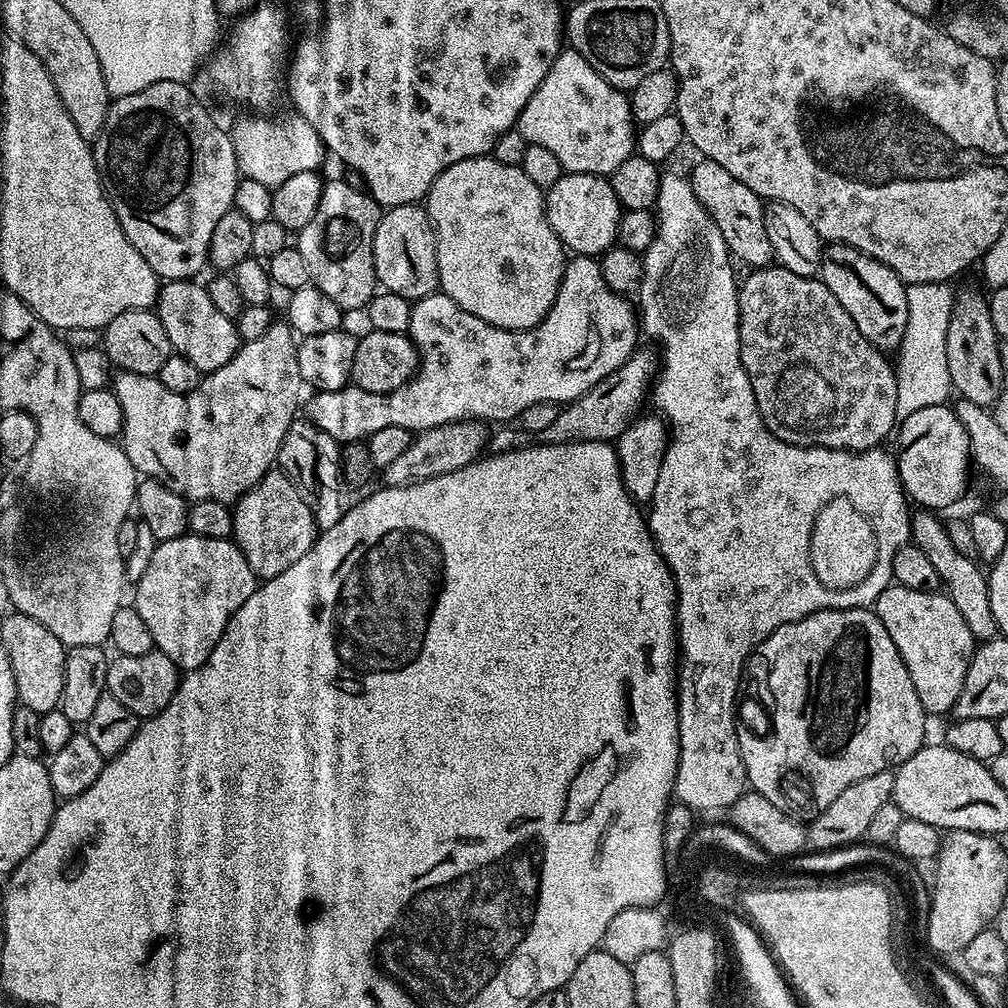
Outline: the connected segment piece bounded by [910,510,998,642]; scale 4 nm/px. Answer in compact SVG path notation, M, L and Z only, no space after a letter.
M932 510L912 512L911 543L916 544L918 550L922 550L926 558L930 558L934 570L938 570L941 585L946 589L950 602L958 606L958 614L962 614L966 626L970 626L970 634L973 638L980 642L993 639L998 629L994 622L994 610L990 610L990 590L985 569L973 557L958 554L954 542L950 542L947 523L943 519L940 521L936 516L939 515Z

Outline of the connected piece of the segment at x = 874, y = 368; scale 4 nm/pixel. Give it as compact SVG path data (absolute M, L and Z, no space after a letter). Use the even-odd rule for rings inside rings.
M779 266L749 271L738 291L740 311L740 353L750 378L756 405L764 424L778 439L803 448L842 448L864 452L883 445L897 427L898 386L891 359L879 352L854 326L854 318L842 310L842 302L830 294L824 281L794 274Z

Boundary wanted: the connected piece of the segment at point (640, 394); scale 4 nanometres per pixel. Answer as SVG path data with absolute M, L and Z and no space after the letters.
M651 347L643 348L633 352L632 357L622 367L614 370L614 374L602 378L602 382L590 386L586 394L561 407L558 418L554 418L554 422L550 422L546 430L538 433L539 439L546 444L570 444L574 440L612 442L617 436L621 436L628 428L629 421L641 411L640 403L649 399L658 371L657 353Z

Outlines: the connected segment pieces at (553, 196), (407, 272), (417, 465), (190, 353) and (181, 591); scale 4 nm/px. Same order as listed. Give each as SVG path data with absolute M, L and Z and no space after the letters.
M565 172L552 188L547 189L546 207L550 226L565 249L596 258L617 243L616 231L622 209L611 179L589 172Z
M419 203L389 208L381 215L372 243L372 261L377 285L383 291L398 294L410 302L437 291L440 279L436 261L436 231L432 229L427 211Z
M459 420L415 433L410 446L406 446L406 451L382 470L383 483L389 488L397 488L462 470L462 466L481 459L488 448L489 435L489 425L483 420Z
M195 279L170 280L160 285L160 295L156 298L154 311L156 317L162 322L166 329L166 338L170 338L170 346L175 355L186 358L186 362L191 362L193 366L198 366L202 374L207 374L218 370L218 366L226 366L230 358L241 346L240 331L236 329L236 321L226 318L226 314L220 313L214 302L210 302L210 294L203 283L198 283Z
M185 534L157 543L154 555L150 558L150 566L146 566L142 578L135 581L134 606L150 630L155 651L166 654L166 658L170 658L177 669L193 672L202 666L202 662L206 662L206 658L210 658L210 650L218 646L218 638L222 638L230 618L234 618L238 606L242 606L242 602L254 594L256 587L258 581L250 570L250 562L246 562L242 550L231 539L219 540Z

